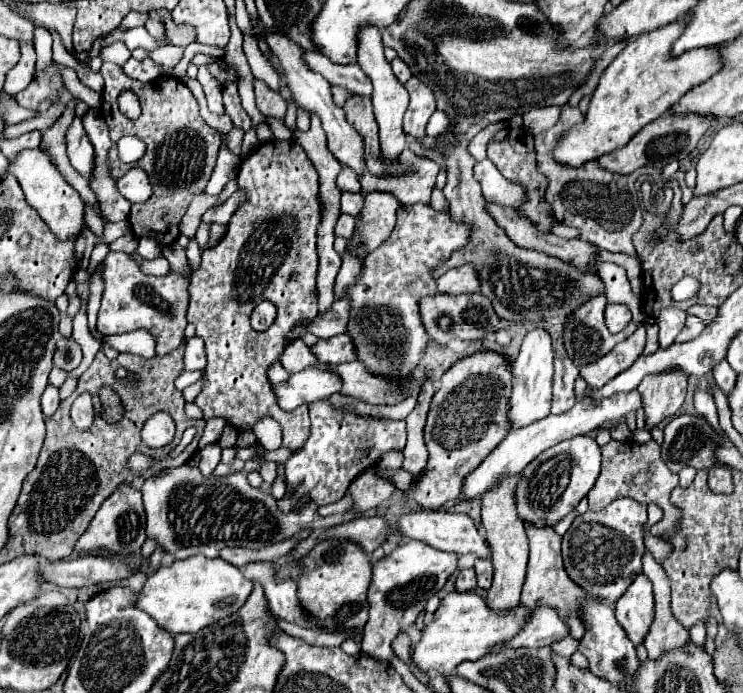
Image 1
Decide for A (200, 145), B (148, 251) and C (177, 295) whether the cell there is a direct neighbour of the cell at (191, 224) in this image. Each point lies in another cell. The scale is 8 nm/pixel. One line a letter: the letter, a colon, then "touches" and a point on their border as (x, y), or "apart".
A: touches (186, 211)
B: apart
C: apart

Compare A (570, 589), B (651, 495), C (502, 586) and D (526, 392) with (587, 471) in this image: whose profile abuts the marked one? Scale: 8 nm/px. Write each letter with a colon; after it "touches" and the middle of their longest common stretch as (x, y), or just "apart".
A: touches (537, 527)
B: touches (599, 473)
C: touches (515, 504)
D: apart

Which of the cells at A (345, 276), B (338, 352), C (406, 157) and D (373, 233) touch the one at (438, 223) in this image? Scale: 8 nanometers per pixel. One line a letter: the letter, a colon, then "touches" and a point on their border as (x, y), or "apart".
A: touches (356, 278)
B: touches (353, 345)
C: touches (415, 204)
D: touches (388, 234)

